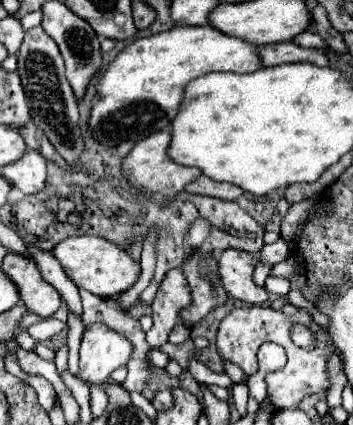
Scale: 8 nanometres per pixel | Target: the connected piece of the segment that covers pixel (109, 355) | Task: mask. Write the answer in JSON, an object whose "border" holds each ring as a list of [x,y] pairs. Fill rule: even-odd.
{"border":[[[93,324],[85,330],[79,348],[79,374],[87,386],[105,382],[113,370],[127,364],[131,342],[103,324]]]}

